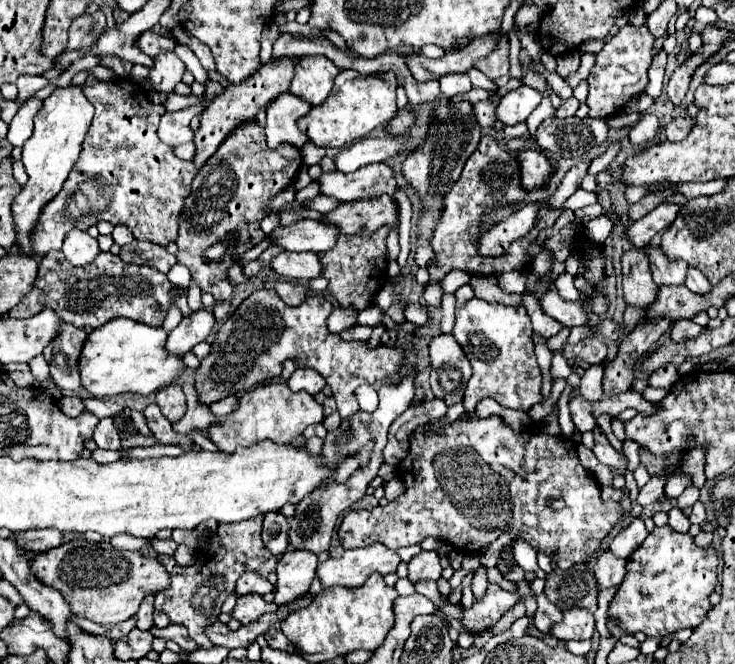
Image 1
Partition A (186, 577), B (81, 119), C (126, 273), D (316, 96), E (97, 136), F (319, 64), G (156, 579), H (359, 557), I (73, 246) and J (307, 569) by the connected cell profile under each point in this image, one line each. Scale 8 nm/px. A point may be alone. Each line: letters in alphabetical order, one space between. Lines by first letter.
A
B
C
D F
E
G
H
I
J

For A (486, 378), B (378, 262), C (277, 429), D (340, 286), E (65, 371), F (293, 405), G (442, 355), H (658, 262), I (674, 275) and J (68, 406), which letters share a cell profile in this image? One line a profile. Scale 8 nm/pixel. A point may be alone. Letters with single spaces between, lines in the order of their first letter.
A
B D
C F
E
G
H I
J

